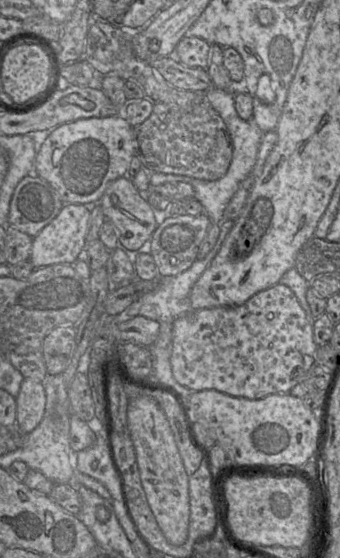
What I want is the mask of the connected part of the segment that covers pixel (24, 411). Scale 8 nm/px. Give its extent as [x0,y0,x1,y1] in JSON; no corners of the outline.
[16,378,46,434]

